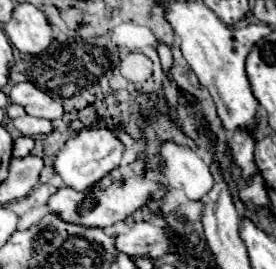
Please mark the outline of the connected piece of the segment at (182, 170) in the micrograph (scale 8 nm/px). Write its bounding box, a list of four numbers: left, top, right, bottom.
[146,143,214,213]

